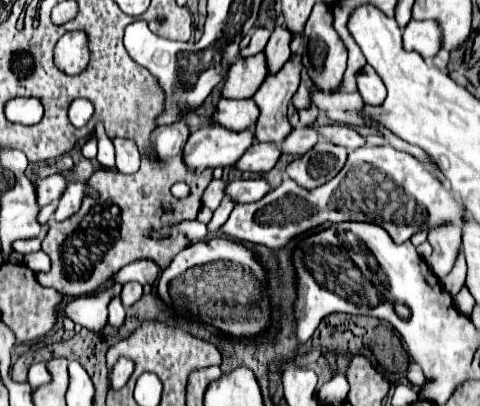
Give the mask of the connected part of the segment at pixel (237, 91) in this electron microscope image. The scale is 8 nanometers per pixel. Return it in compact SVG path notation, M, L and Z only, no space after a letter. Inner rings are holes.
M263 53L255 57L237 59L229 71L221 89L221 97L225 99L249 99L255 95L259 85L265 81L267 65L263 61Z

